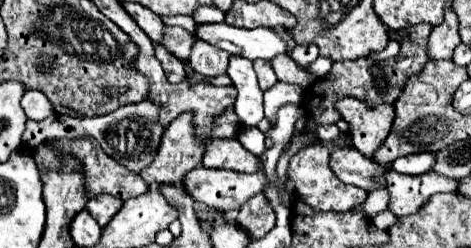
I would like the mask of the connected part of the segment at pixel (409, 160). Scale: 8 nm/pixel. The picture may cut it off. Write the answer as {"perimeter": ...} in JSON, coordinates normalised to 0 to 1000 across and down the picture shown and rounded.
{"perimeter":[[[877,617],[864,633],[847,633],[834,657],[834,681],[847,698],[864,698],[864,706],[894,706],[919,681],[928,633],[924,617]]]}

